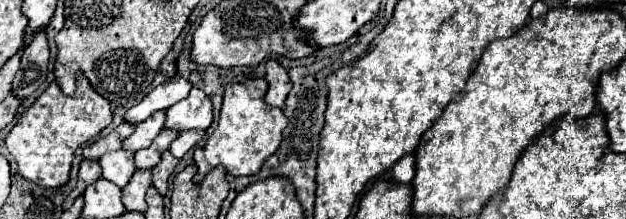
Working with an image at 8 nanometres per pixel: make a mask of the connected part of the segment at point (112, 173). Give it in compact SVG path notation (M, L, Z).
M124 149L106 153L104 157L100 157L100 167L102 167L102 177L122 189L136 171L134 153L128 153Z

